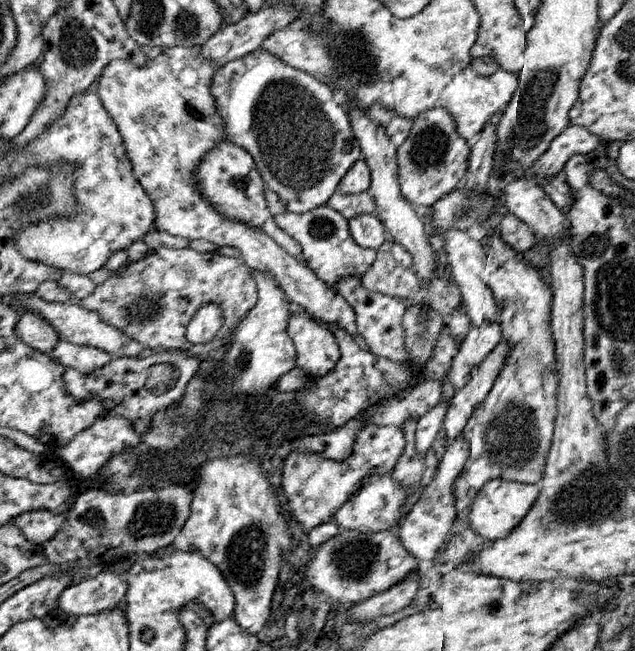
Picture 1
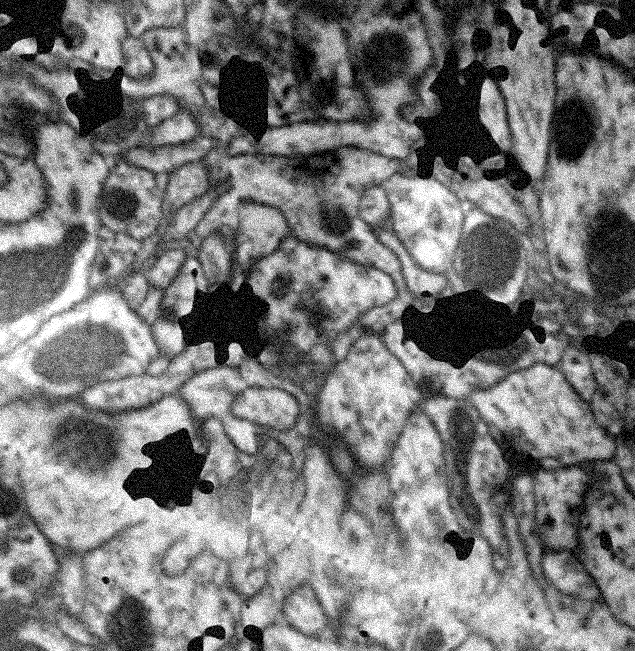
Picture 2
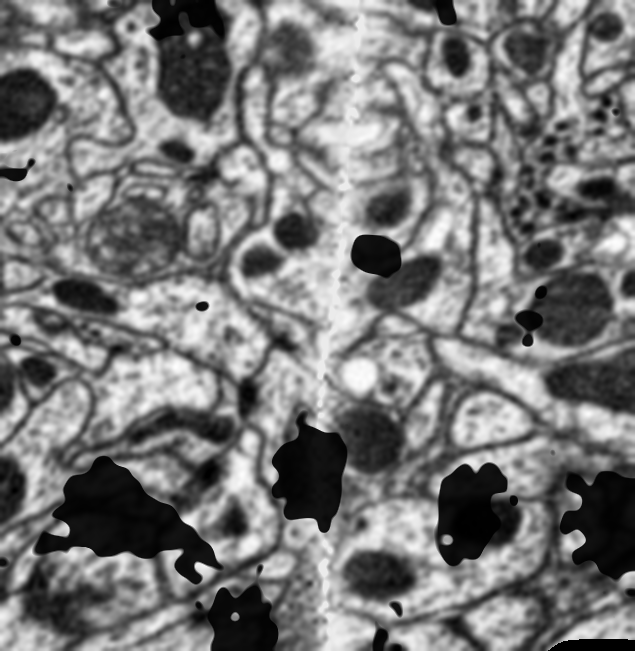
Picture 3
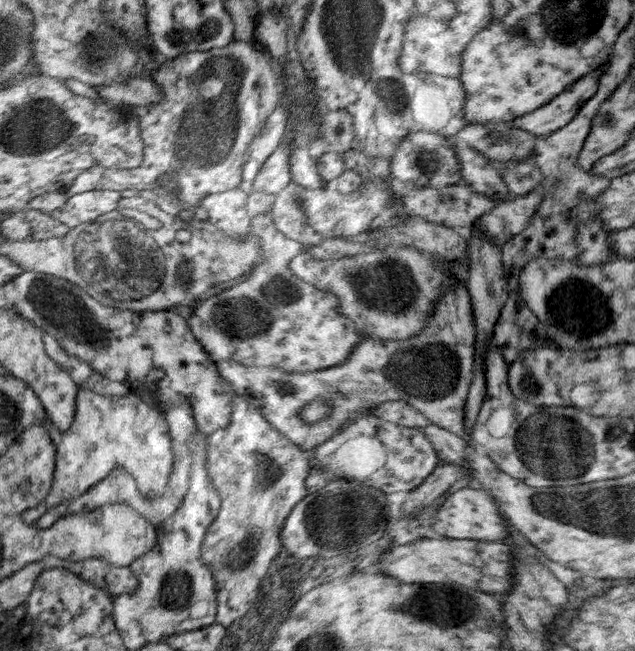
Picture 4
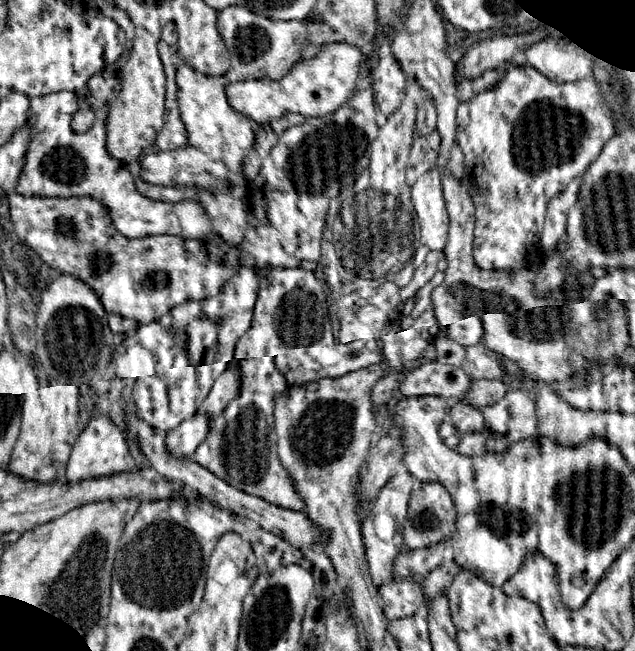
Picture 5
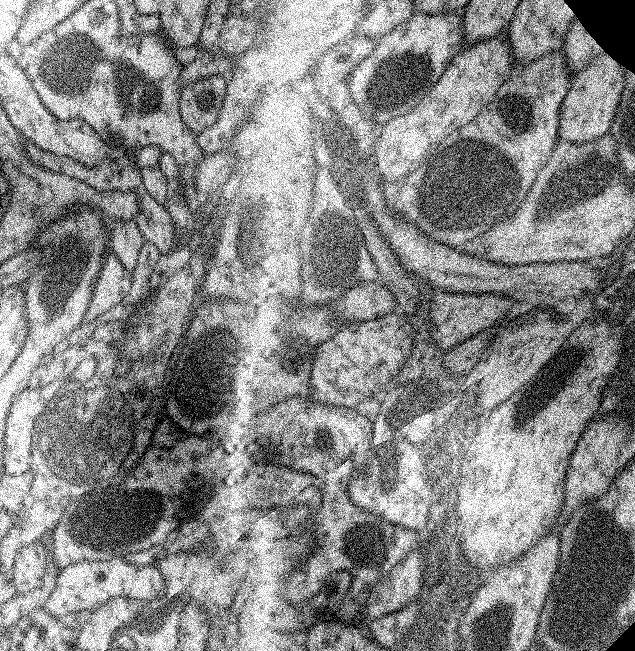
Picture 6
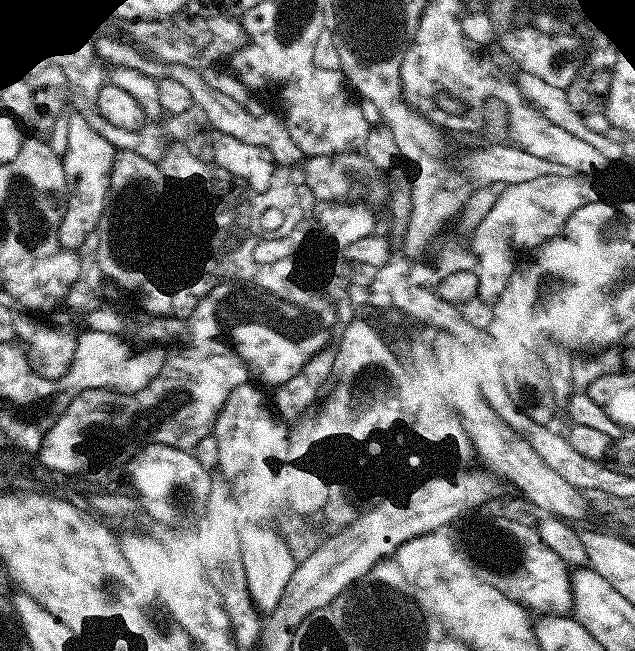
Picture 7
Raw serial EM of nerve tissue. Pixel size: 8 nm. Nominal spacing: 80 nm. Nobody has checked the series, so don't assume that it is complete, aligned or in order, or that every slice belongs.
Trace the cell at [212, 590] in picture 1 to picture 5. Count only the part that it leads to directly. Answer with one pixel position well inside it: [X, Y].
[60, 162]

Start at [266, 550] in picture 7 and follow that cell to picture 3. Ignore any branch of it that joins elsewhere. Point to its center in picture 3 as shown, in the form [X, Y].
[486, 418]

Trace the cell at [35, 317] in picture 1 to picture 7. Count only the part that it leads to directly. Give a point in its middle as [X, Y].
[120, 109]

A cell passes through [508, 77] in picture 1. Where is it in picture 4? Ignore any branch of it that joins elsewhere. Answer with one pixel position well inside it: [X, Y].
[349, 43]

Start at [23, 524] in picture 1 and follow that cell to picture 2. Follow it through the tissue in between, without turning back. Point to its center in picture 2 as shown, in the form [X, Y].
[435, 557]

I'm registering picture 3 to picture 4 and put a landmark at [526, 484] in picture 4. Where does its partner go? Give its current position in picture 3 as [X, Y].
[540, 362]

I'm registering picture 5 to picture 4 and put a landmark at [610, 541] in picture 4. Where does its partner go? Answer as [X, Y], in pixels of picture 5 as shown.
[36, 592]

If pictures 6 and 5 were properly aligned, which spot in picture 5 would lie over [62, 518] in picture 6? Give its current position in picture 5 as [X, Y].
[372, 147]

